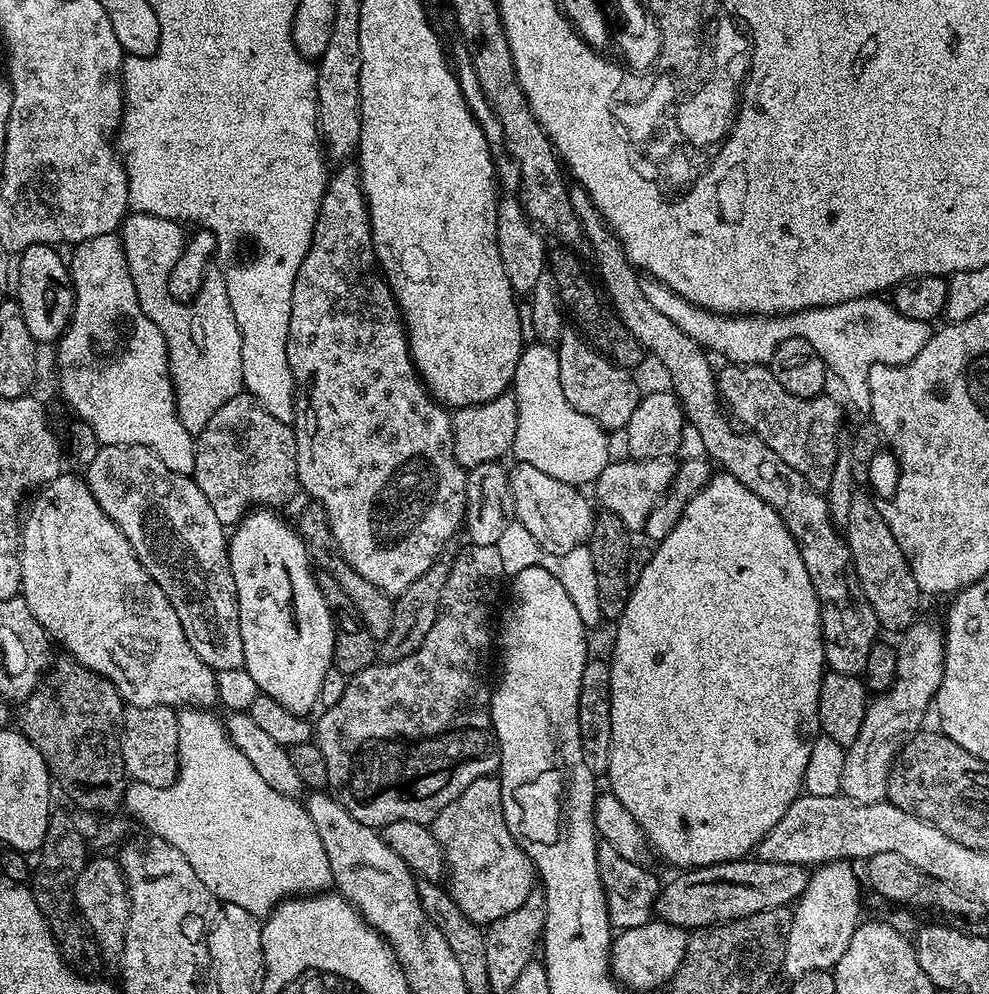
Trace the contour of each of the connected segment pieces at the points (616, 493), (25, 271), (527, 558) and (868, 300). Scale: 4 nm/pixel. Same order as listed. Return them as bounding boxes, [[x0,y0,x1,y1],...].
[[594,458,678,534],[14,251,76,342],[495,522,602,630],[641,279,932,414]]

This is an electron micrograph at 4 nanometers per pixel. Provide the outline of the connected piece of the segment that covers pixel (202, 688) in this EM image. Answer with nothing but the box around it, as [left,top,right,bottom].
[20,474,218,710]

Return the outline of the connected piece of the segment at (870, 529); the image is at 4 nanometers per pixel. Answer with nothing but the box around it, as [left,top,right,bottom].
[842,489,922,634]

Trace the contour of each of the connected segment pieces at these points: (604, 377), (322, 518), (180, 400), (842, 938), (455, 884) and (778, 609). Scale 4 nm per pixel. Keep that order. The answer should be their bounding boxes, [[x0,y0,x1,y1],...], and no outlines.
[[555,332,642,430],[298,502,394,641],[126,256,245,434],[782,860,862,978],[430,775,538,926],[606,474,826,869]]

